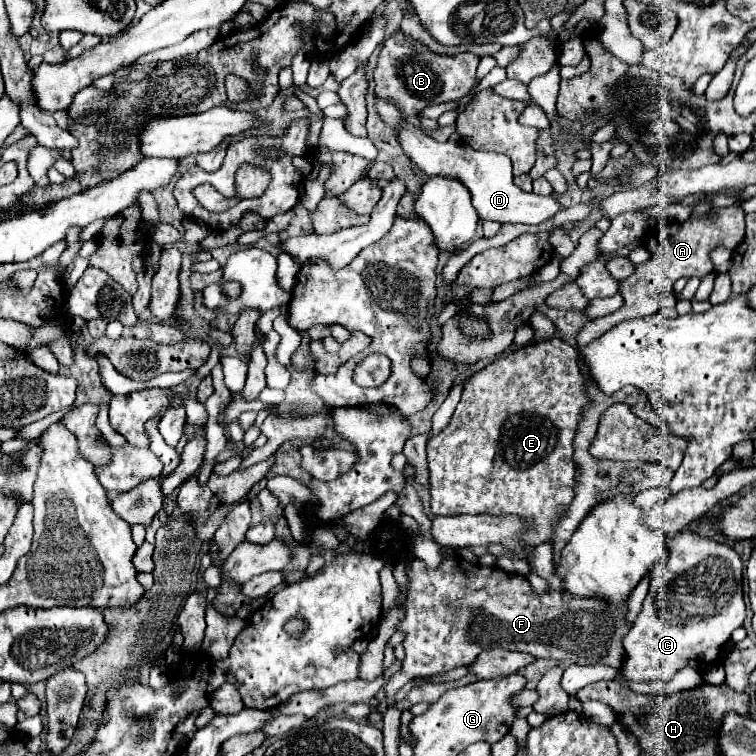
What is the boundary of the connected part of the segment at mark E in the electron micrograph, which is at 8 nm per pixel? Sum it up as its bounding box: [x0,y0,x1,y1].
[426,337,592,545]

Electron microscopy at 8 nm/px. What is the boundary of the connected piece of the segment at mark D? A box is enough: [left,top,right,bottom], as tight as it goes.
[376,99,562,225]

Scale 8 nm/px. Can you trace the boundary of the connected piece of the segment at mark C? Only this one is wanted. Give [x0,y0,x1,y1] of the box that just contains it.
[622,531,746,681]

